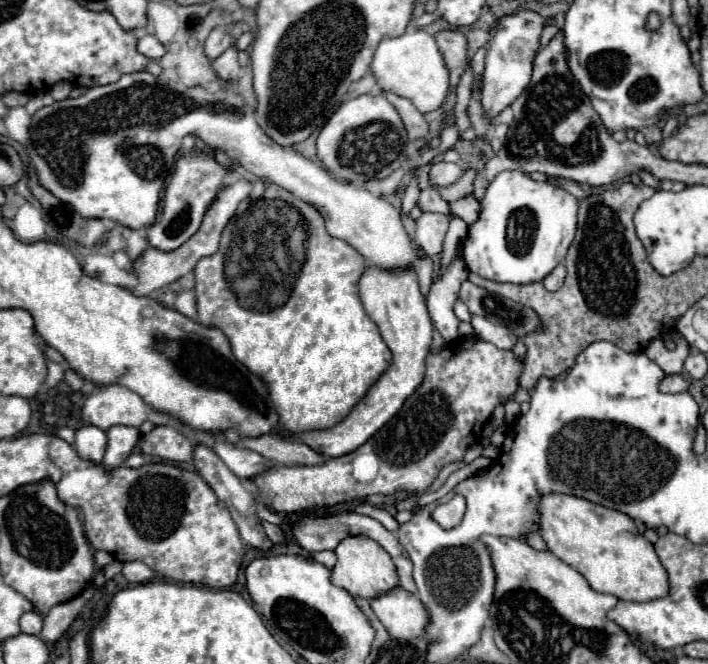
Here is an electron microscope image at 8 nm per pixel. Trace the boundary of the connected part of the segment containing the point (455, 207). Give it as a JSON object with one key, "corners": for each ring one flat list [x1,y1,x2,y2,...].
{"corners":[[467,196,463,200,457,200,451,204,451,210,447,212,449,218,457,216,461,220,465,220,467,224,475,222,475,218,479,218,479,202,473,196]]}

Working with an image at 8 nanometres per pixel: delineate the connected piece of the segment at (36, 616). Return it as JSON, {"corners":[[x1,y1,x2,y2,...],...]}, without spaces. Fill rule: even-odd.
{"corners":[[35,610,21,616,21,632,23,634,39,634,43,628,43,616]]}

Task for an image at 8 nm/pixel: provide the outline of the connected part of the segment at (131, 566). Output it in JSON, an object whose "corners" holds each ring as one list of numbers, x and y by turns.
{"corners":[[123,562,121,574,125,576,127,582,135,582,135,584,149,582,149,580,155,578,155,572,143,562]]}

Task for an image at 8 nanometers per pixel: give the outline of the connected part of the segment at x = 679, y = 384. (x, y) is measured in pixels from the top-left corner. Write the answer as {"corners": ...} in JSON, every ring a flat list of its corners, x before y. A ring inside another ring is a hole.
{"corners":[[671,374,671,376,665,376,661,382,659,382,659,390,661,392,683,392,689,388,689,382,681,378,681,374]]}

